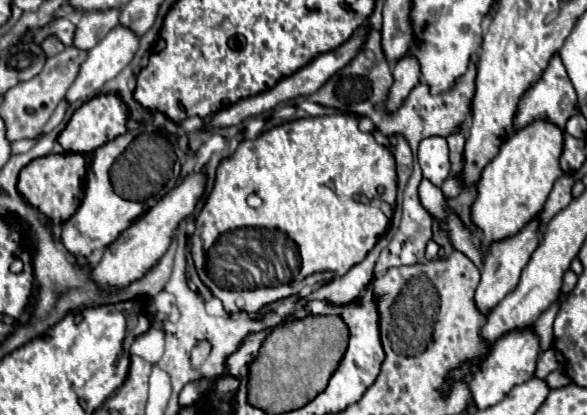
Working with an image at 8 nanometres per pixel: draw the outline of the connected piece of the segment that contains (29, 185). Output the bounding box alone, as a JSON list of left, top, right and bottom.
[18,154,86,220]

